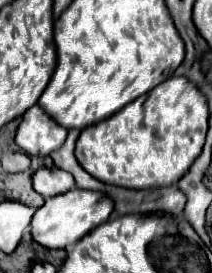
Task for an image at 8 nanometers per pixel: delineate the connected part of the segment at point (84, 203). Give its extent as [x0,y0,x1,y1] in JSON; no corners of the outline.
[31,188,113,248]

